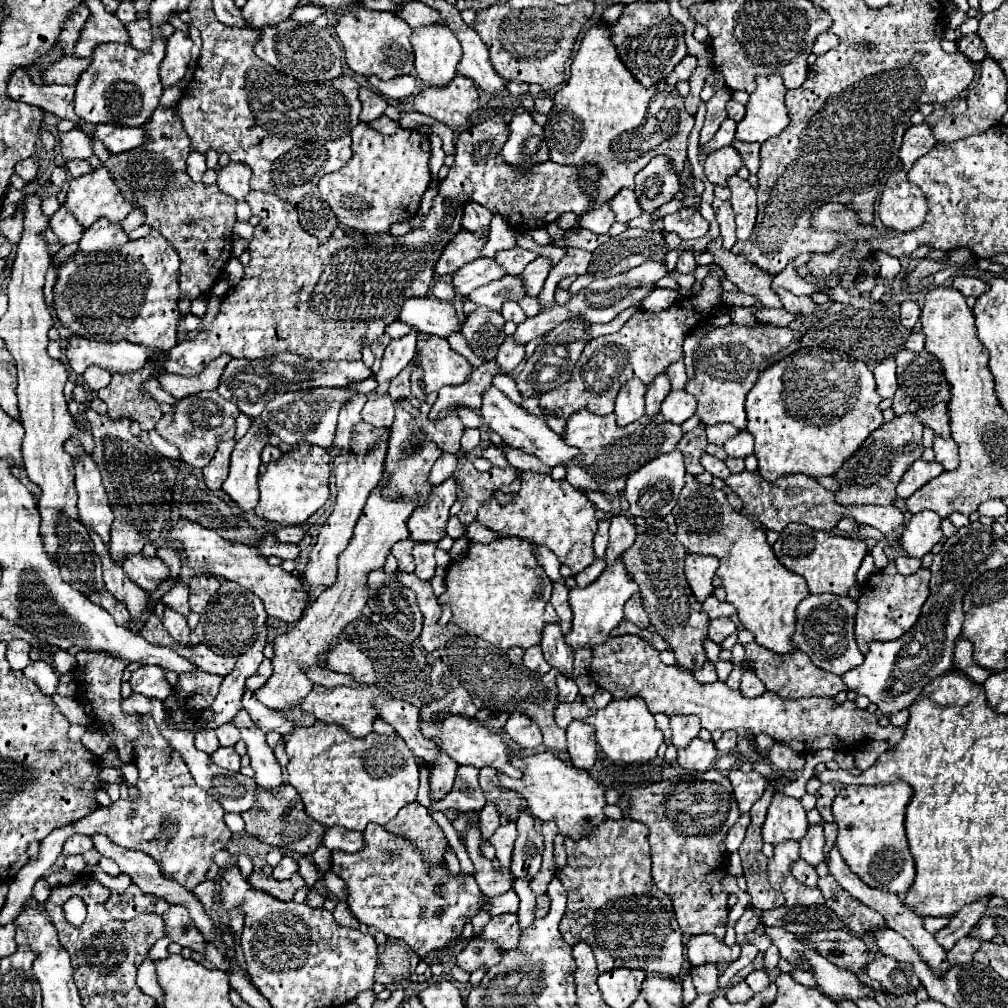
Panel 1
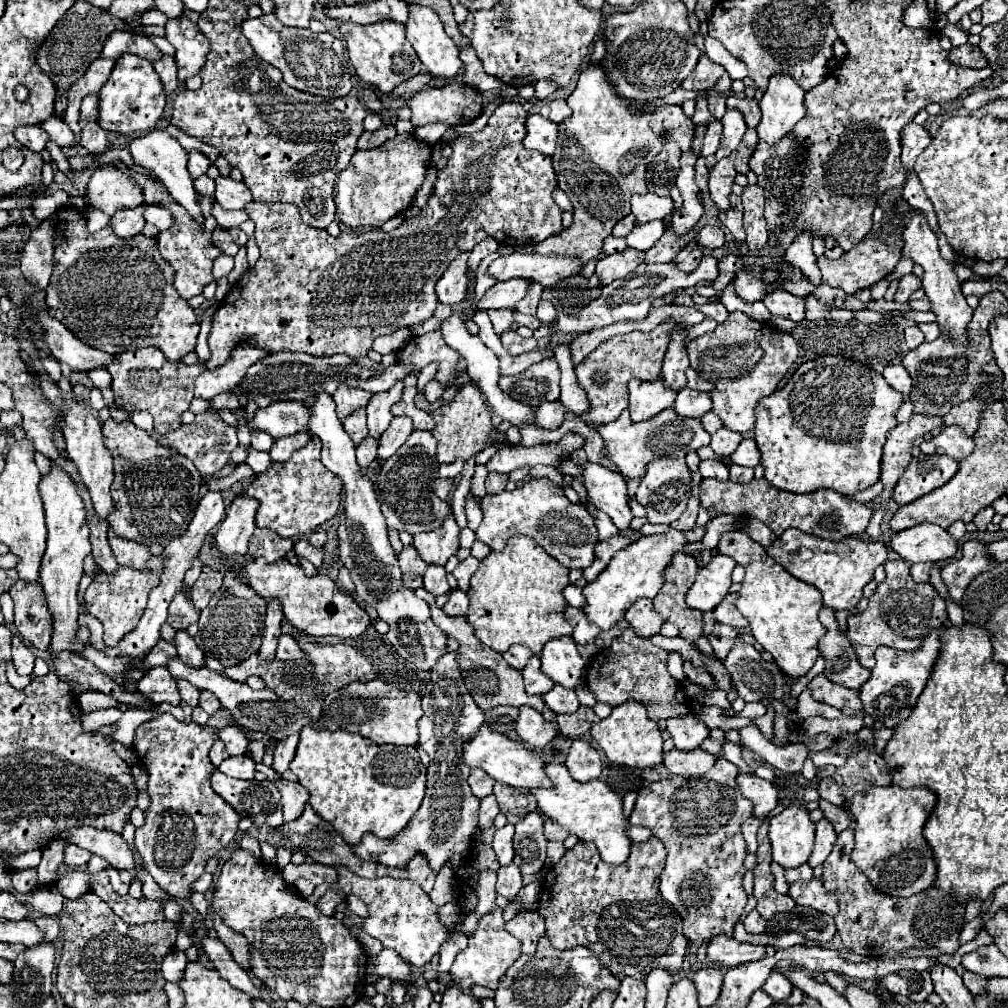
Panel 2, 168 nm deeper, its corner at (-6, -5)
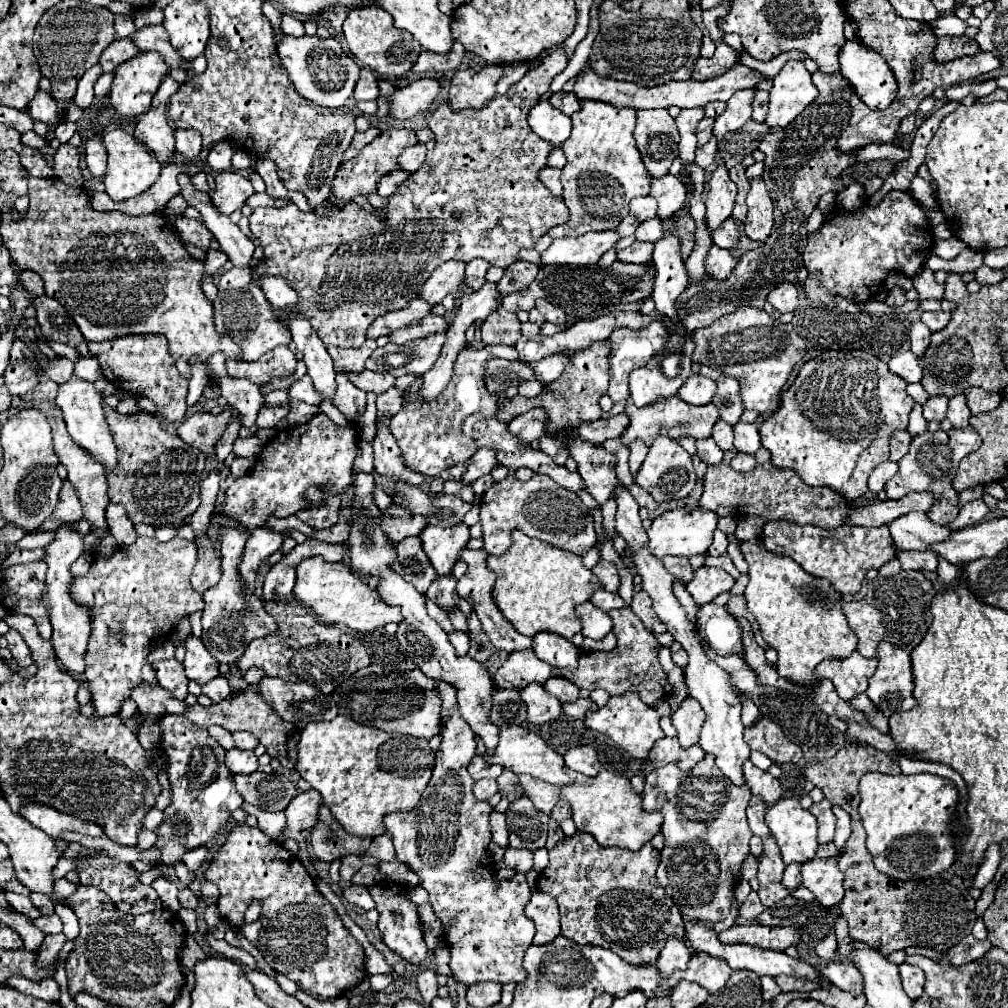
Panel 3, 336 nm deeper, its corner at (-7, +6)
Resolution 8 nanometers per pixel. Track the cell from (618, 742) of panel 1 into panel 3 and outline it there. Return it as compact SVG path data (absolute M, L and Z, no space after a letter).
M622 693L622 695L610 697L610 701L602 709L586 713L586 725L610 737L618 747L622 747L634 759L646 759L656 739L664 737L664 731L660 729L658 713L654 711L654 707L646 707L636 693Z

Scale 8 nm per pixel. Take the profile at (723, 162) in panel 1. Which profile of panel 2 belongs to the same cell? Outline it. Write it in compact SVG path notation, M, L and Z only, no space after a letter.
M721 158L709 172L709 194L719 212L729 210L729 194L735 182L735 168L731 158Z

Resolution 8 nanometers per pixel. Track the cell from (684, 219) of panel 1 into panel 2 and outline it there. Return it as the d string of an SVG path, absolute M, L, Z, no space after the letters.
M705 226L701 228L699 232L699 244L709 248L709 250L715 250L715 248L721 248L725 244L725 234L721 228L715 228L715 226Z

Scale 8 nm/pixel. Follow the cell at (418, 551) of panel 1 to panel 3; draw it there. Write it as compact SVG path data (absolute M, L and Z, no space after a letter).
M438 575L434 579L434 583L430 585L430 589L426 591L426 597L430 601L434 601L436 605L440 605L442 609L452 609L456 607L456 601L458 601L458 593L456 593L456 577L450 575L450 577L442 577Z

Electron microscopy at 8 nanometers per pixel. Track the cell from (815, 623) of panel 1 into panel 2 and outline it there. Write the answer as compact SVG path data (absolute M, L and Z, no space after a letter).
M831 608L821 610L821 622L827 624L827 634L821 640L821 656L827 660L823 674L833 684L859 692L861 686L869 680L871 670L863 668L853 656L853 646L847 640L847 632L837 630Z

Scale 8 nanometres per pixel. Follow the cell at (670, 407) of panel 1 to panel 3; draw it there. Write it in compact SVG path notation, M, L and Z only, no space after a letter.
M692 375L684 381L678 391L678 397L690 405L708 405L716 393L716 385L708 377Z

